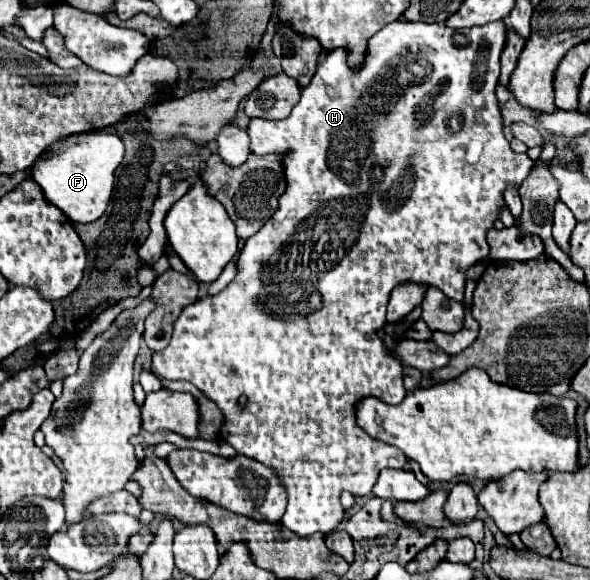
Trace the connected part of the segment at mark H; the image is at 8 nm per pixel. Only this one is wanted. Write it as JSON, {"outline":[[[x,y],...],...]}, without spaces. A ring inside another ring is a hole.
{"outline":[[[394,20],[386,24],[380,32],[376,32],[368,40],[368,48],[364,60],[358,68],[348,66],[348,50],[328,50],[320,54],[316,74],[312,82],[302,88],[302,98],[294,106],[292,114],[286,120],[262,120],[252,118],[248,126],[250,150],[264,154],[282,154],[284,156],[284,174],[288,188],[280,196],[280,206],[272,214],[272,218],[256,232],[256,236],[248,238],[238,256],[238,272],[234,280],[218,294],[204,296],[196,304],[184,308],[174,324],[174,334],[164,348],[164,352],[152,354],[152,368],[156,374],[166,380],[188,380],[198,390],[202,390],[220,410],[224,422],[220,426],[220,440],[230,444],[238,454],[254,458],[264,466],[272,468],[280,476],[280,484],[288,494],[288,508],[282,516],[282,524],[300,536],[310,536],[314,532],[332,532],[338,522],[344,518],[344,508],[340,504],[340,492],[348,490],[352,494],[372,494],[372,486],[382,468],[404,468],[406,456],[394,446],[388,446],[380,440],[370,438],[354,420],[354,404],[360,398],[376,396],[386,404],[400,404],[406,396],[406,388],[402,382],[402,364],[392,360],[384,342],[378,338],[378,330],[386,322],[386,306],[390,292],[396,284],[414,280],[424,282],[428,286],[440,288],[448,298],[462,302],[464,296],[464,270],[488,256],[486,230],[492,228],[498,218],[498,210],[504,206],[502,192],[506,184],[520,184],[524,176],[528,176],[534,162],[526,154],[512,152],[508,140],[502,134],[502,116],[498,108],[498,100],[494,88],[500,76],[500,52],[506,42],[506,24],[502,20],[490,22],[484,26],[460,28],[452,30],[444,24],[426,24],[426,22],[406,22]],[[374,106],[384,106],[382,112],[374,110]],[[240,396],[246,396],[246,406],[240,406]]]}

